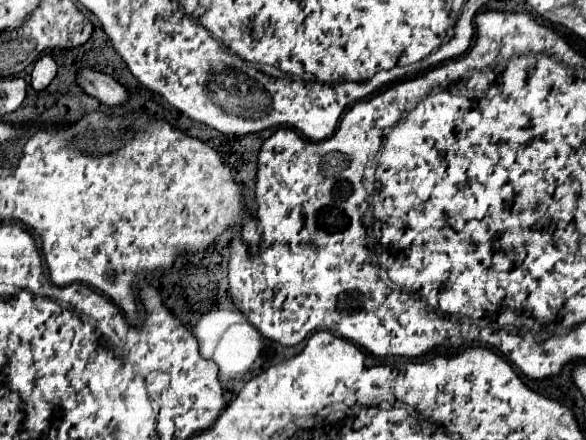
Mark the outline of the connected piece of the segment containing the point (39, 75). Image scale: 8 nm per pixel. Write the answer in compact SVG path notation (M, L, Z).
M42 56L32 70L32 88L36 92L48 88L48 84L54 80L56 76L56 62L52 60L52 56Z

